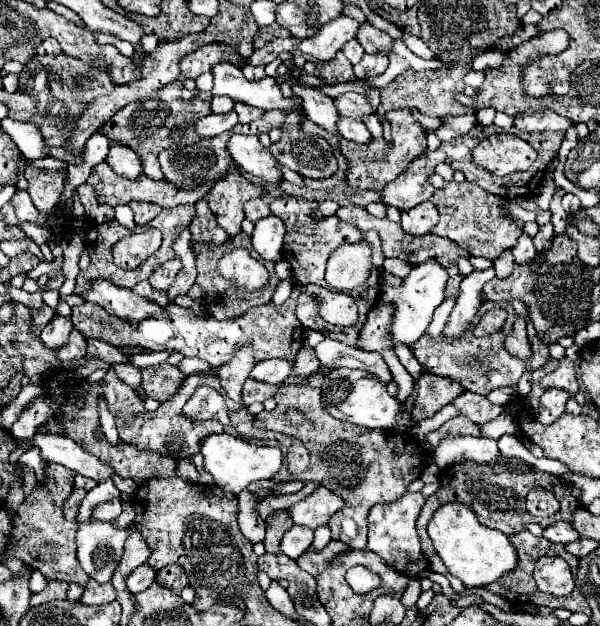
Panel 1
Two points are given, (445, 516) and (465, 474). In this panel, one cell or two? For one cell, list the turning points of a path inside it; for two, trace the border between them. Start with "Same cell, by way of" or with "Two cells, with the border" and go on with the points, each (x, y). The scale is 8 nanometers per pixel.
Two cells, with the border (431, 540), (428, 533), (426, 533), (426, 527), (432, 513), (435, 513), (437, 508), (457, 501), (468, 504), (468, 507), (475, 512), (476, 517)

